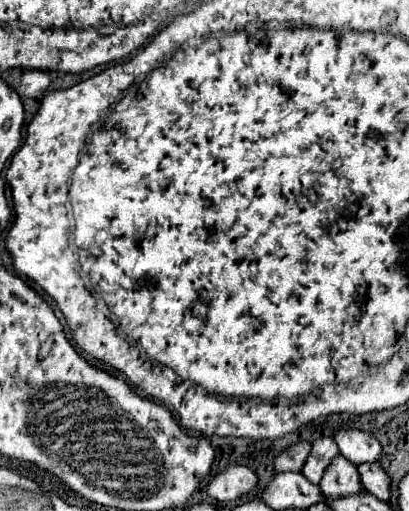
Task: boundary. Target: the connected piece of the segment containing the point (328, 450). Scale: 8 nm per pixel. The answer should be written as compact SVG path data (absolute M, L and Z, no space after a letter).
M322 437L312 443L312 451L302 467L302 473L310 483L318 483L322 479L324 469L338 455L338 445L334 445L332 437Z

